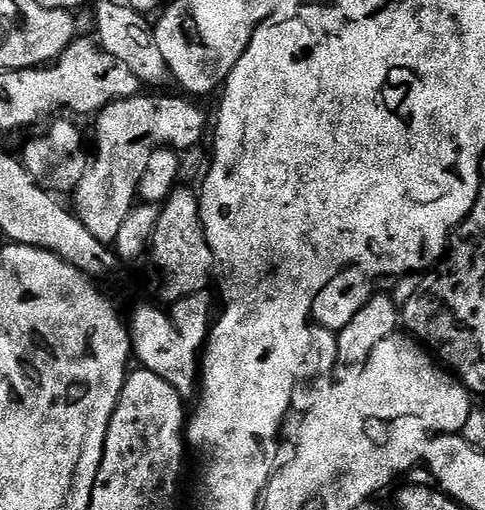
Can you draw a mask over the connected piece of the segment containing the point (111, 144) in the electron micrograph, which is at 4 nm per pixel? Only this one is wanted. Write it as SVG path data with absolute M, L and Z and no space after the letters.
M140 93L128 99L113 101L98 112L95 119L97 121L95 159L93 155L87 170L83 172L81 181L73 188L73 196L75 195L73 212L98 241L108 245L114 244L125 217L129 217L132 207L136 206L141 176L145 174L145 165L158 147L166 145L172 149L184 149L183 147L195 147L202 141L203 130L206 127L208 130L209 127L209 119L207 123L206 113L195 104L198 102L187 97L182 98L166 99L163 95L155 95L150 99L146 93Z

